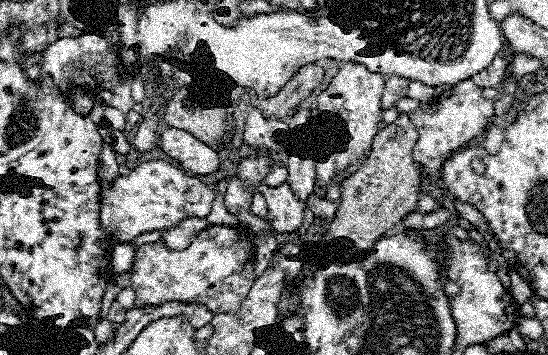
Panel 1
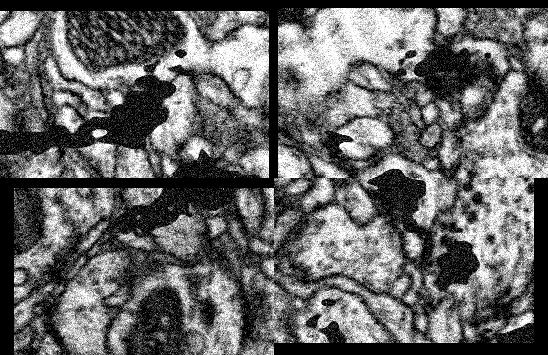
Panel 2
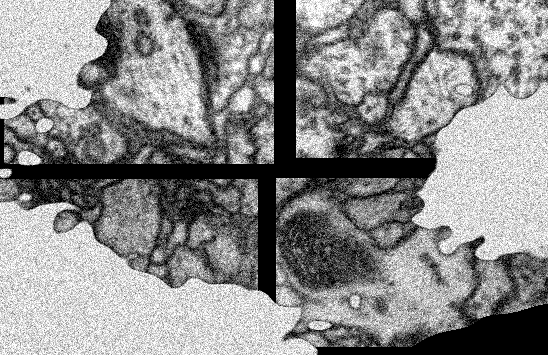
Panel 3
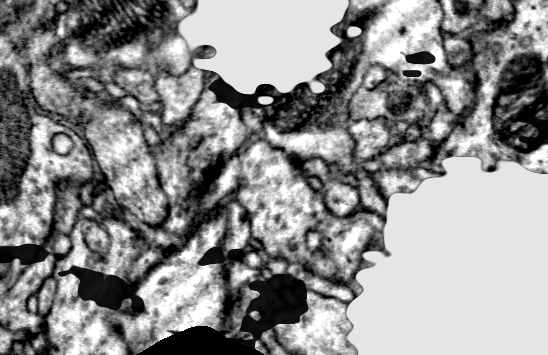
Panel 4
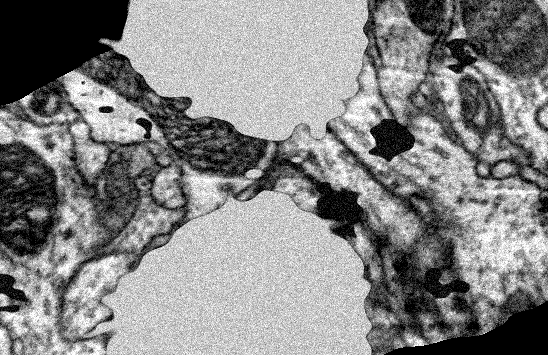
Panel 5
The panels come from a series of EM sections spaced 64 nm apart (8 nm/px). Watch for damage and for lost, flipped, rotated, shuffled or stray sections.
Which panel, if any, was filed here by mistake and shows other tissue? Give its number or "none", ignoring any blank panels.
none

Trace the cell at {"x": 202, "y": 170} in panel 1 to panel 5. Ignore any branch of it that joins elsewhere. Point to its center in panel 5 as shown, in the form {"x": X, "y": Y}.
{"x": 166, "y": 190}

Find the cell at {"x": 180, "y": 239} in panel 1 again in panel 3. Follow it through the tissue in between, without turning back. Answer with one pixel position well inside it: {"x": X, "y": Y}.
{"x": 371, "y": 110}

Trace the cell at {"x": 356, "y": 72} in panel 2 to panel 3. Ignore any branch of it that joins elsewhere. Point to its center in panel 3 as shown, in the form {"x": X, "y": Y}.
{"x": 386, "y": 233}

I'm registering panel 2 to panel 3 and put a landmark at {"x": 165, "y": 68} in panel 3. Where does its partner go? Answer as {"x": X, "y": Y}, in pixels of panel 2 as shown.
{"x": 205, "y": 316}

